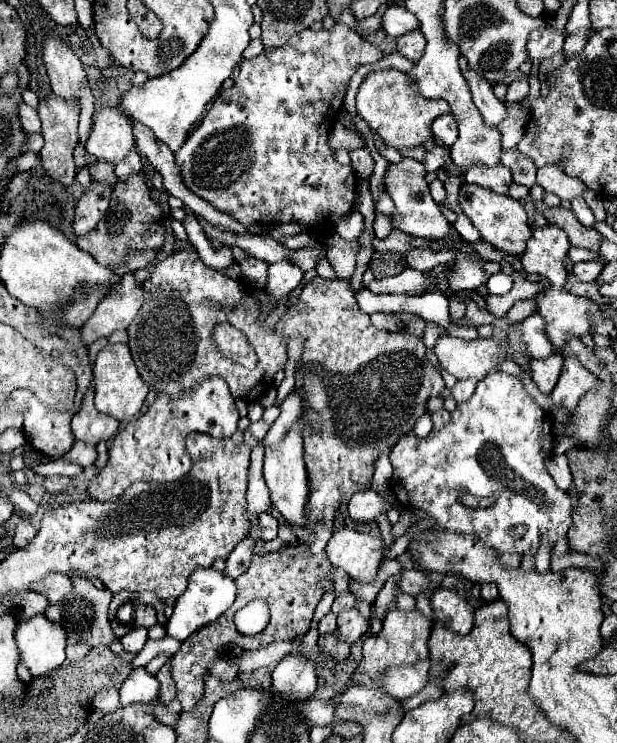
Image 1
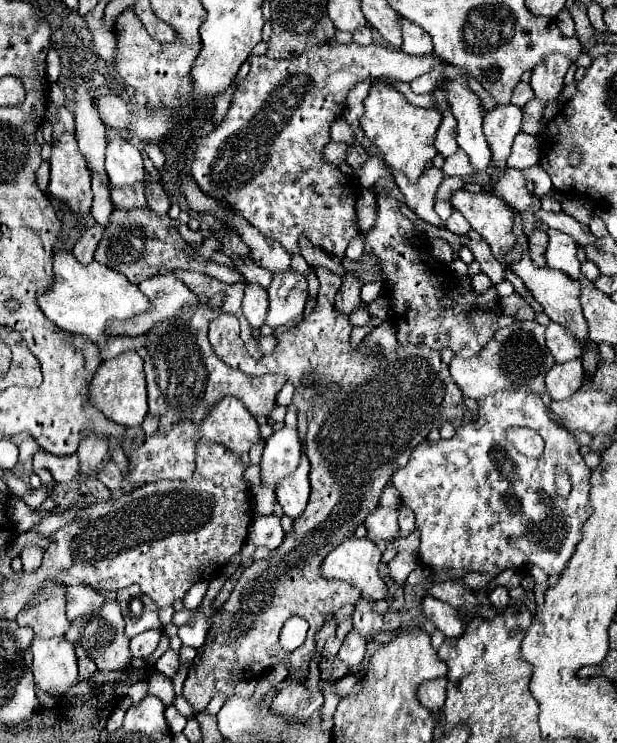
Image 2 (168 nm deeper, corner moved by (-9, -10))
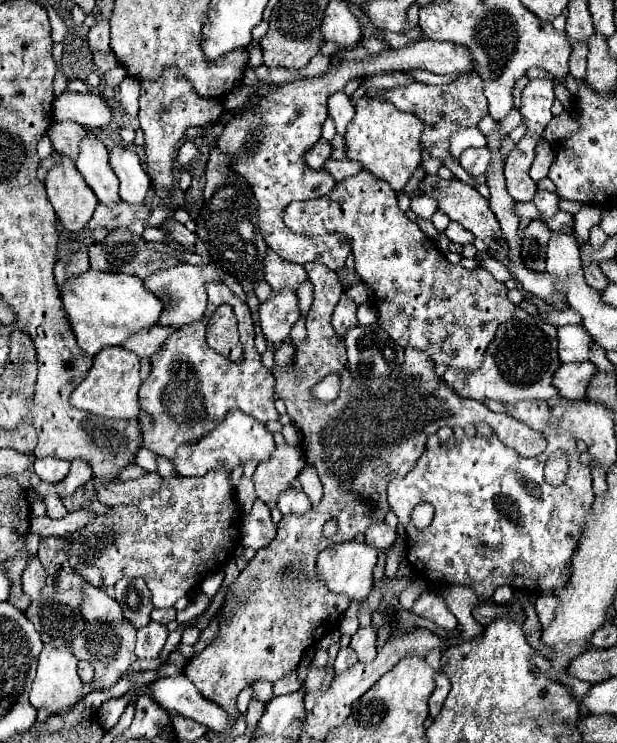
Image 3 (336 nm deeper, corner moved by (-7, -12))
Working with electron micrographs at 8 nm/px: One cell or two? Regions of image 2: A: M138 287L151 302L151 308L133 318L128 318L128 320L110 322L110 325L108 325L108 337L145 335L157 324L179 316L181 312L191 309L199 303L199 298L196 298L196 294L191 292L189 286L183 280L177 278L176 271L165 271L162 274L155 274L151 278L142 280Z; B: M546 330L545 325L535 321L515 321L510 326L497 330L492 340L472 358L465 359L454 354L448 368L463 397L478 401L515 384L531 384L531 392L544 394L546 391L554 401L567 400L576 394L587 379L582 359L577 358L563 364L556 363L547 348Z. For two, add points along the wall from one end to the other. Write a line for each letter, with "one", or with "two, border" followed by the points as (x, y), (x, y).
A: one
B: two, border (555, 362), (545, 374), (546, 391)

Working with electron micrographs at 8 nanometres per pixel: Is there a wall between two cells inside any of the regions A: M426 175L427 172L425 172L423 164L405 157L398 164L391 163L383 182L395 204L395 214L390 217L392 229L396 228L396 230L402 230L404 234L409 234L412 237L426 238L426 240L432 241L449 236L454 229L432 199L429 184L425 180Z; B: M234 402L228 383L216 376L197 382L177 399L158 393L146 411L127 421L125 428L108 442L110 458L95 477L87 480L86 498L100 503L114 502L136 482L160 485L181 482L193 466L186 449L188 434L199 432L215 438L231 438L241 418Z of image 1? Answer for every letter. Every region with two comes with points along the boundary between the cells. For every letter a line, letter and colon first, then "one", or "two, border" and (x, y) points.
A: one
B: one

